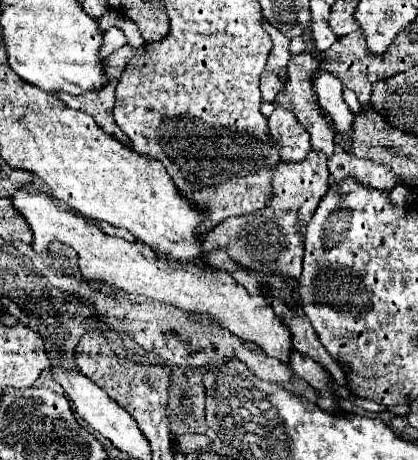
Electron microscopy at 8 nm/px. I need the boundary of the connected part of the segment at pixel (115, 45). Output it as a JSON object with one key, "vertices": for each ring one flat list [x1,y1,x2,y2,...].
{"vertices":[[112,27,104,33,104,47,100,47,100,59,106,59,110,53,114,53,116,49,120,49,122,45,126,45,126,37,120,29]]}

